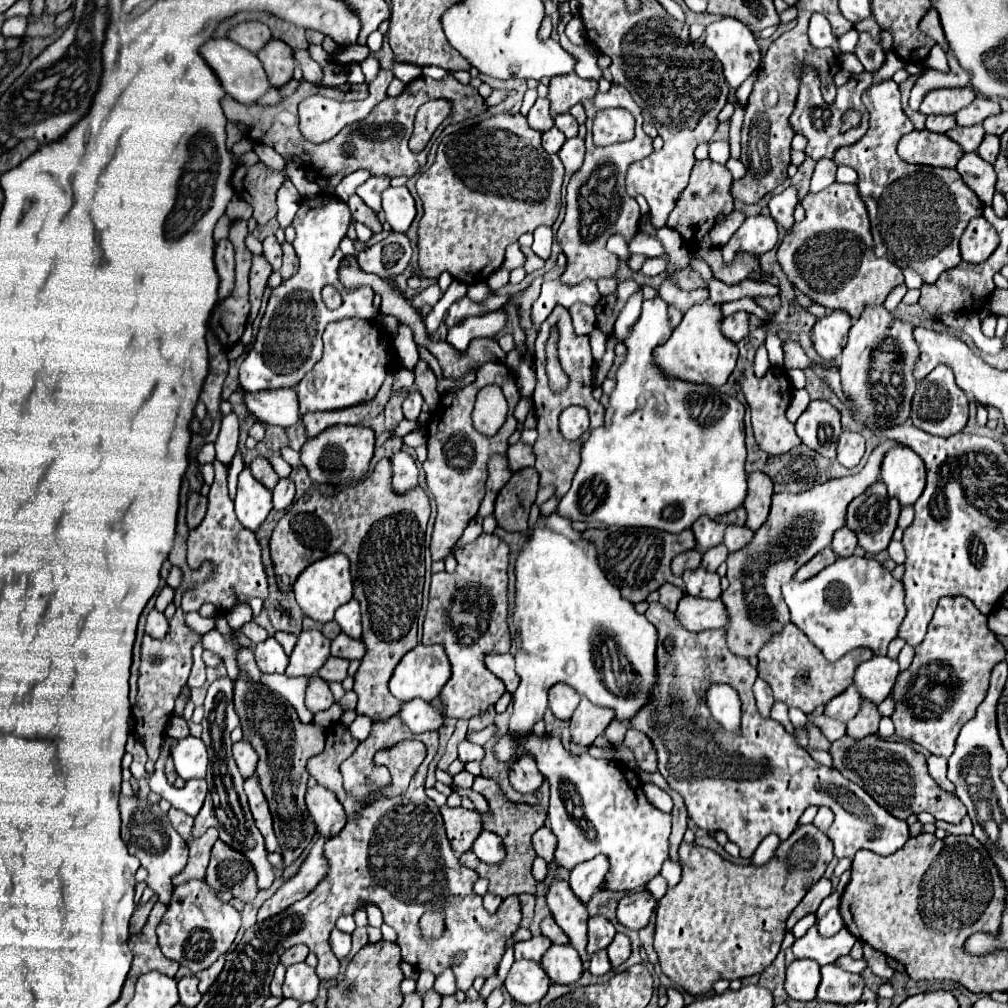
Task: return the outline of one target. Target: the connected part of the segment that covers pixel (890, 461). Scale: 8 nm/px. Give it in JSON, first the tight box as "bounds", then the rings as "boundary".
{"bounds":[880,446,926,506],"boundary":[[[902,446],[890,448],[884,454],[880,474],[884,484],[888,486],[888,494],[892,498],[898,498],[902,506],[914,504],[926,484],[926,470],[922,458],[910,448]]]}

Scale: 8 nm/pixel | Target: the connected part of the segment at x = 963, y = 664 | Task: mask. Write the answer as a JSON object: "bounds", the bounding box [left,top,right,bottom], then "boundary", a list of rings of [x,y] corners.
{"bounds":[892,596,1006,758],"boundary":[[[946,596],[938,602],[938,608],[928,626],[924,642],[916,646],[916,656],[912,666],[898,676],[894,686],[896,712],[892,716],[892,722],[896,726],[896,736],[916,742],[936,756],[948,758],[954,752],[954,742],[962,724],[966,724],[974,716],[978,704],[984,700],[988,692],[988,680],[994,664],[1006,658],[1002,644],[988,630],[986,622],[988,618],[982,612],[978,612],[978,608],[974,608],[974,604],[964,596],[954,596],[954,598]]]}

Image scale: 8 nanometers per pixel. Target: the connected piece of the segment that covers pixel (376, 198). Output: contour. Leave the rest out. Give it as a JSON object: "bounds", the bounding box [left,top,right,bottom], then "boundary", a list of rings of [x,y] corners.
{"bounds":[356,176,390,212],"boundary":[[[370,176],[364,184],[360,184],[360,188],[356,190],[356,194],[364,200],[364,204],[368,208],[372,208],[374,212],[380,212],[382,210],[380,208],[380,194],[382,194],[382,190],[386,186],[390,186],[390,178],[388,176],[382,176],[382,178]]]}

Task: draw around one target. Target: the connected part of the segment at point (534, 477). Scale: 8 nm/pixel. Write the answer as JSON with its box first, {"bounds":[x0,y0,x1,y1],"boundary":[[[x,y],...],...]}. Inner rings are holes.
{"bounds":[494,470,538,532],"boundary":[[[518,470],[508,480],[496,498],[494,516],[498,526],[506,532],[526,532],[528,530],[528,512],[536,500],[538,492],[538,472],[536,470]]]}

